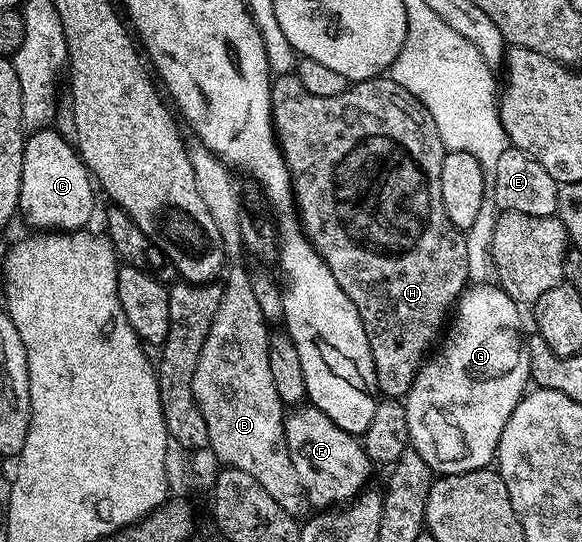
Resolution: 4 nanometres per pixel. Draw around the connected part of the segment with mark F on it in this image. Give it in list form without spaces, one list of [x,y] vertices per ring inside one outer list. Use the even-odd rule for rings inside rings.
[[[311,403],[293,408],[284,419],[290,463],[294,463],[294,471],[298,471],[309,506],[316,511],[328,511],[351,502],[369,484],[368,476],[374,472],[361,438],[351,437],[336,423]]]

